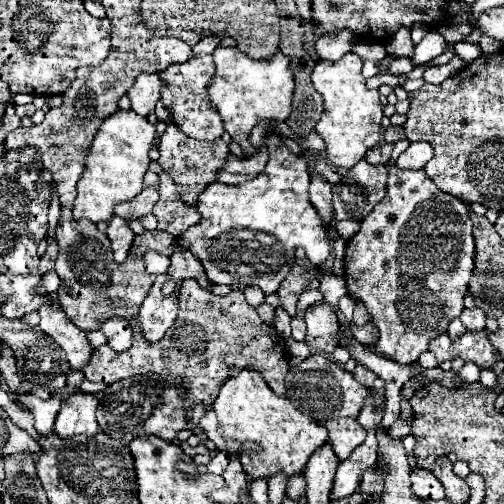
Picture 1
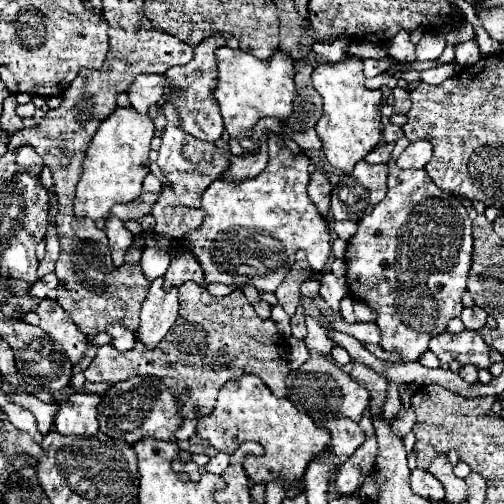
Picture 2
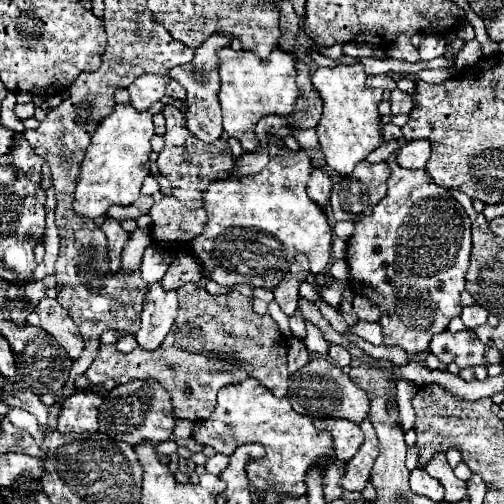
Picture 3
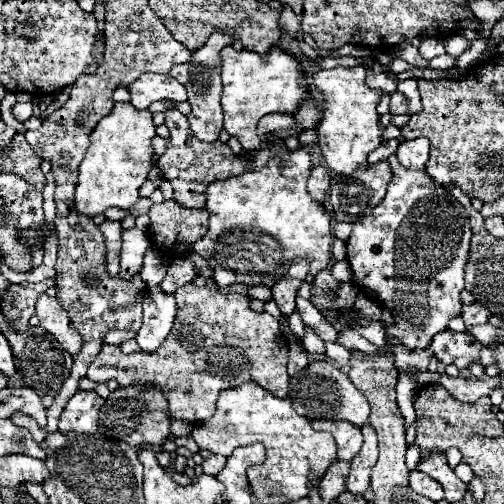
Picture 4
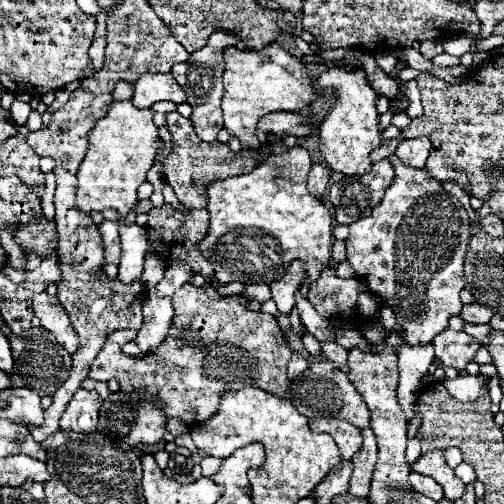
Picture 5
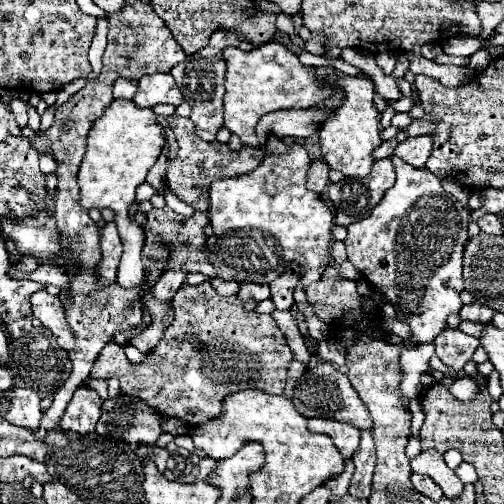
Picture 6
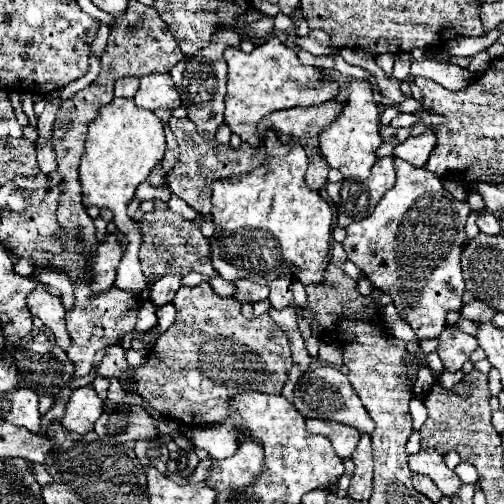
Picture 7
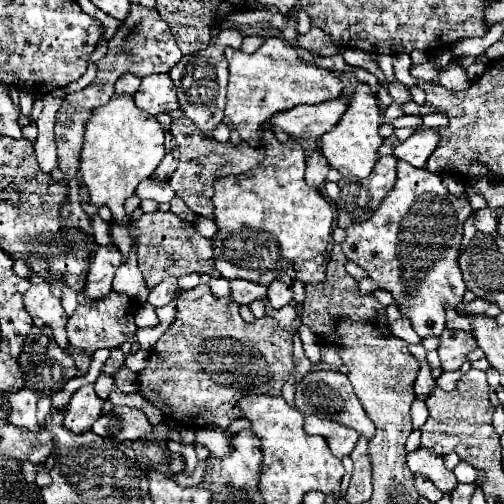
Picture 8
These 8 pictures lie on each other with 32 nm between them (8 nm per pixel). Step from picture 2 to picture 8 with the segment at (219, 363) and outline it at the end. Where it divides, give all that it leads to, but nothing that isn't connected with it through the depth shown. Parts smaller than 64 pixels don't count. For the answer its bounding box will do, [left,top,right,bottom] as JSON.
[102,284,294,428]

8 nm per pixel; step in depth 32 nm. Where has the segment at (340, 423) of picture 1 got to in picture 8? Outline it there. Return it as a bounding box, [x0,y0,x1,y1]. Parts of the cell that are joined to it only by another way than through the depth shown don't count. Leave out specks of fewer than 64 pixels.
[304,416,358,458]

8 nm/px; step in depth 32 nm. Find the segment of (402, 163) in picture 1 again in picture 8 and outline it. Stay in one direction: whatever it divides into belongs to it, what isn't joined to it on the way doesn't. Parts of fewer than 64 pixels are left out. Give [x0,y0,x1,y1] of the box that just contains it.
[394,128,438,166]

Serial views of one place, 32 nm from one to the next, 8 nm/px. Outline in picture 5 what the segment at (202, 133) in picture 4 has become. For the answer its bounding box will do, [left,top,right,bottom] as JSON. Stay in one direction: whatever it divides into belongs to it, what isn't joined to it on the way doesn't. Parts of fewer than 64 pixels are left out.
[172,32,238,142]

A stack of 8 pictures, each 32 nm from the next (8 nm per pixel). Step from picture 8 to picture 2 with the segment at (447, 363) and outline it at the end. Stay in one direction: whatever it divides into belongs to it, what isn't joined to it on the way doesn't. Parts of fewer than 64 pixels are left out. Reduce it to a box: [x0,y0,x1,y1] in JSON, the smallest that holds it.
[430,330,492,368]

